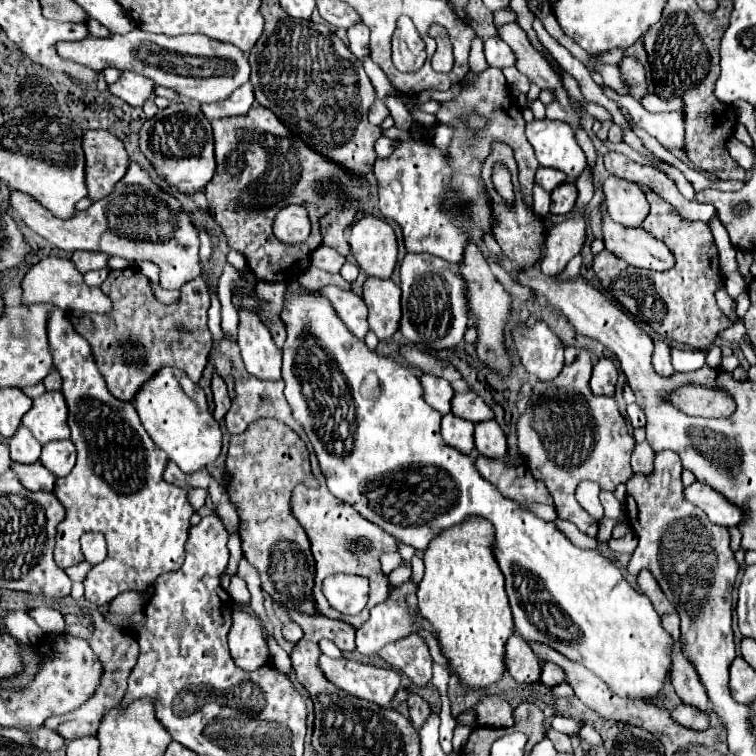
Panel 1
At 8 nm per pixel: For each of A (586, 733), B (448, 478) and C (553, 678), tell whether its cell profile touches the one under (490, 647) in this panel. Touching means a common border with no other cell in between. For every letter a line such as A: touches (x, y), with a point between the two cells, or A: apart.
A: apart
B: touches (494, 556)
C: apart

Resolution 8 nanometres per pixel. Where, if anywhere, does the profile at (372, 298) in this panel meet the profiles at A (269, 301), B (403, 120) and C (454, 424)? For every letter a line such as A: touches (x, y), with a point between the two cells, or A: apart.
A: apart
B: apart
C: apart

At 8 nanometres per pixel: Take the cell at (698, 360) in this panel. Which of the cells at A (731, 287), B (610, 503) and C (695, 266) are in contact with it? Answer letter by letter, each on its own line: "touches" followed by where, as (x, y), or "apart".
A: apart
B: apart
C: touches (691, 347)

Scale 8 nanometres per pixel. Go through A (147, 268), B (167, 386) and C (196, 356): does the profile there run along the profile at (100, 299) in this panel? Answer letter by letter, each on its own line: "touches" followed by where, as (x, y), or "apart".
A: apart
B: apart
C: touches (97, 313)

